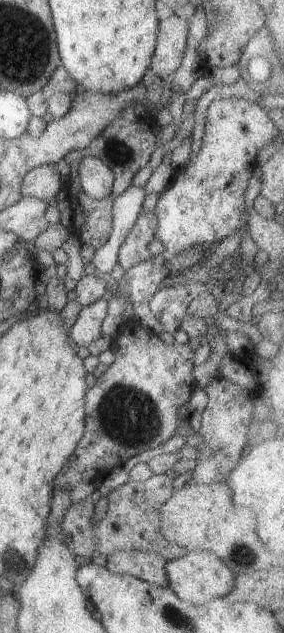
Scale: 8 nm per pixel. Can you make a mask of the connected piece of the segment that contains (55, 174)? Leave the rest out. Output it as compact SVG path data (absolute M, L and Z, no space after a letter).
M55 163L39 165L30 170L23 179L22 193L25 197L35 197L49 201L61 190L61 173Z

